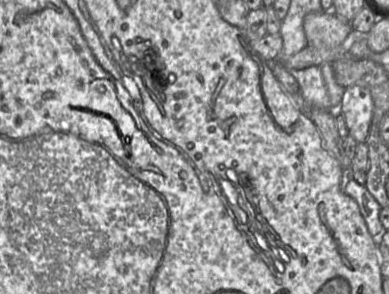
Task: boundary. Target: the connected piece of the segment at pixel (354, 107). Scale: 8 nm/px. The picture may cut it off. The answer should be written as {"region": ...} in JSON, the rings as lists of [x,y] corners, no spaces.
{"region":[[[362,86],[347,87],[342,96],[339,113],[345,120],[349,135],[358,143],[365,142],[373,116],[370,91]]]}

